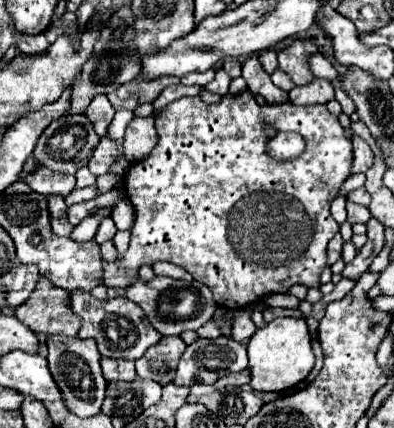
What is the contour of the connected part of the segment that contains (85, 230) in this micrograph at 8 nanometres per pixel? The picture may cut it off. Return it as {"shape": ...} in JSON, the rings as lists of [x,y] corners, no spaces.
{"shape":[[[102,209],[102,211],[98,211],[94,217],[84,219],[80,225],[74,227],[74,231],[72,231],[70,237],[72,237],[74,241],[90,241],[90,239],[94,239],[96,229],[98,229],[98,223],[100,223],[100,219],[106,217],[106,215],[108,215],[108,209]]]}

